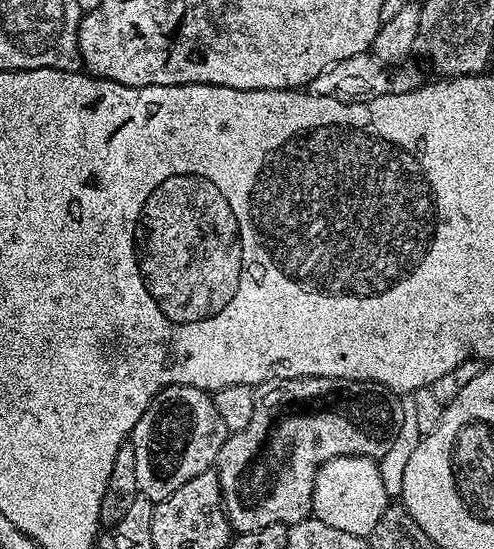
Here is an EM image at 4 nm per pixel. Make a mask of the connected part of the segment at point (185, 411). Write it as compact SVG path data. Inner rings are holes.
M183 384L162 388L144 410L140 422L136 422L132 433L139 493L157 502L180 490L180 486L196 478L196 474L211 471L218 463L227 435L220 414L216 414L211 393Z

